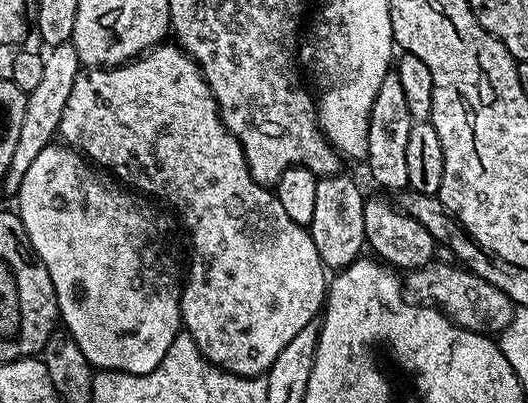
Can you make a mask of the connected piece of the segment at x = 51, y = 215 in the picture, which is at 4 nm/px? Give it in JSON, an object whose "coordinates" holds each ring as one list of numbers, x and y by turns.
{"coordinates":[[59,142,51,143,48,148,41,150,41,154,37,154,37,159,29,165,25,178,21,180,17,199,19,199,17,211,25,226,25,234,33,246,33,250,41,258,45,270,49,270,49,278,53,278,53,290,57,294,59,319,62,327,74,338,77,346,81,346,81,354,85,354,92,369,128,372,129,374,149,374,153,370,157,370,161,358,165,358,165,350,169,350,169,346,173,346,173,338,181,335,183,319,181,318,179,299,183,293,183,280,181,279,181,260,179,264,173,249,163,248,167,244,167,224,165,221,159,220,158,214,155,213,154,206,156,207,156,205,150,199,128,190,106,171,100,170,96,165,84,159,75,149,66,147]]}

